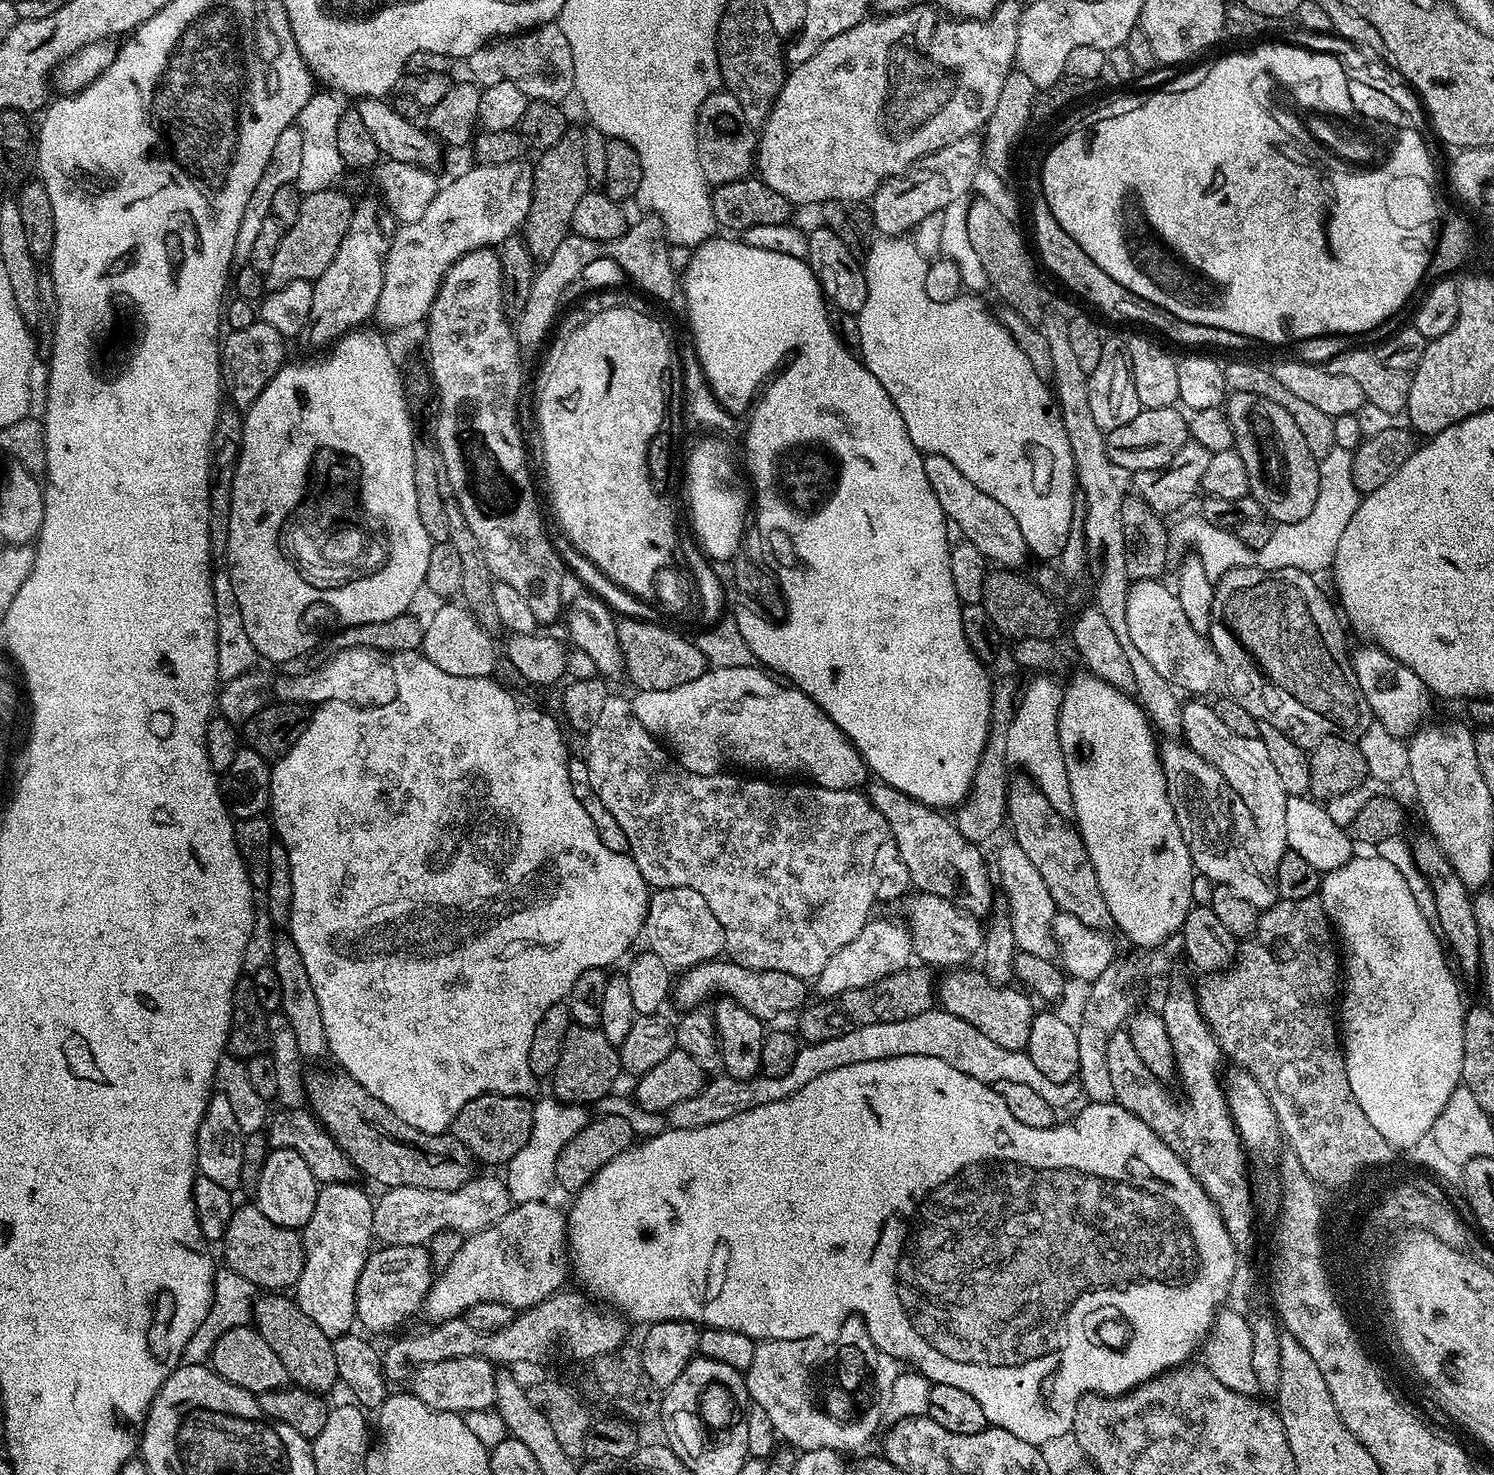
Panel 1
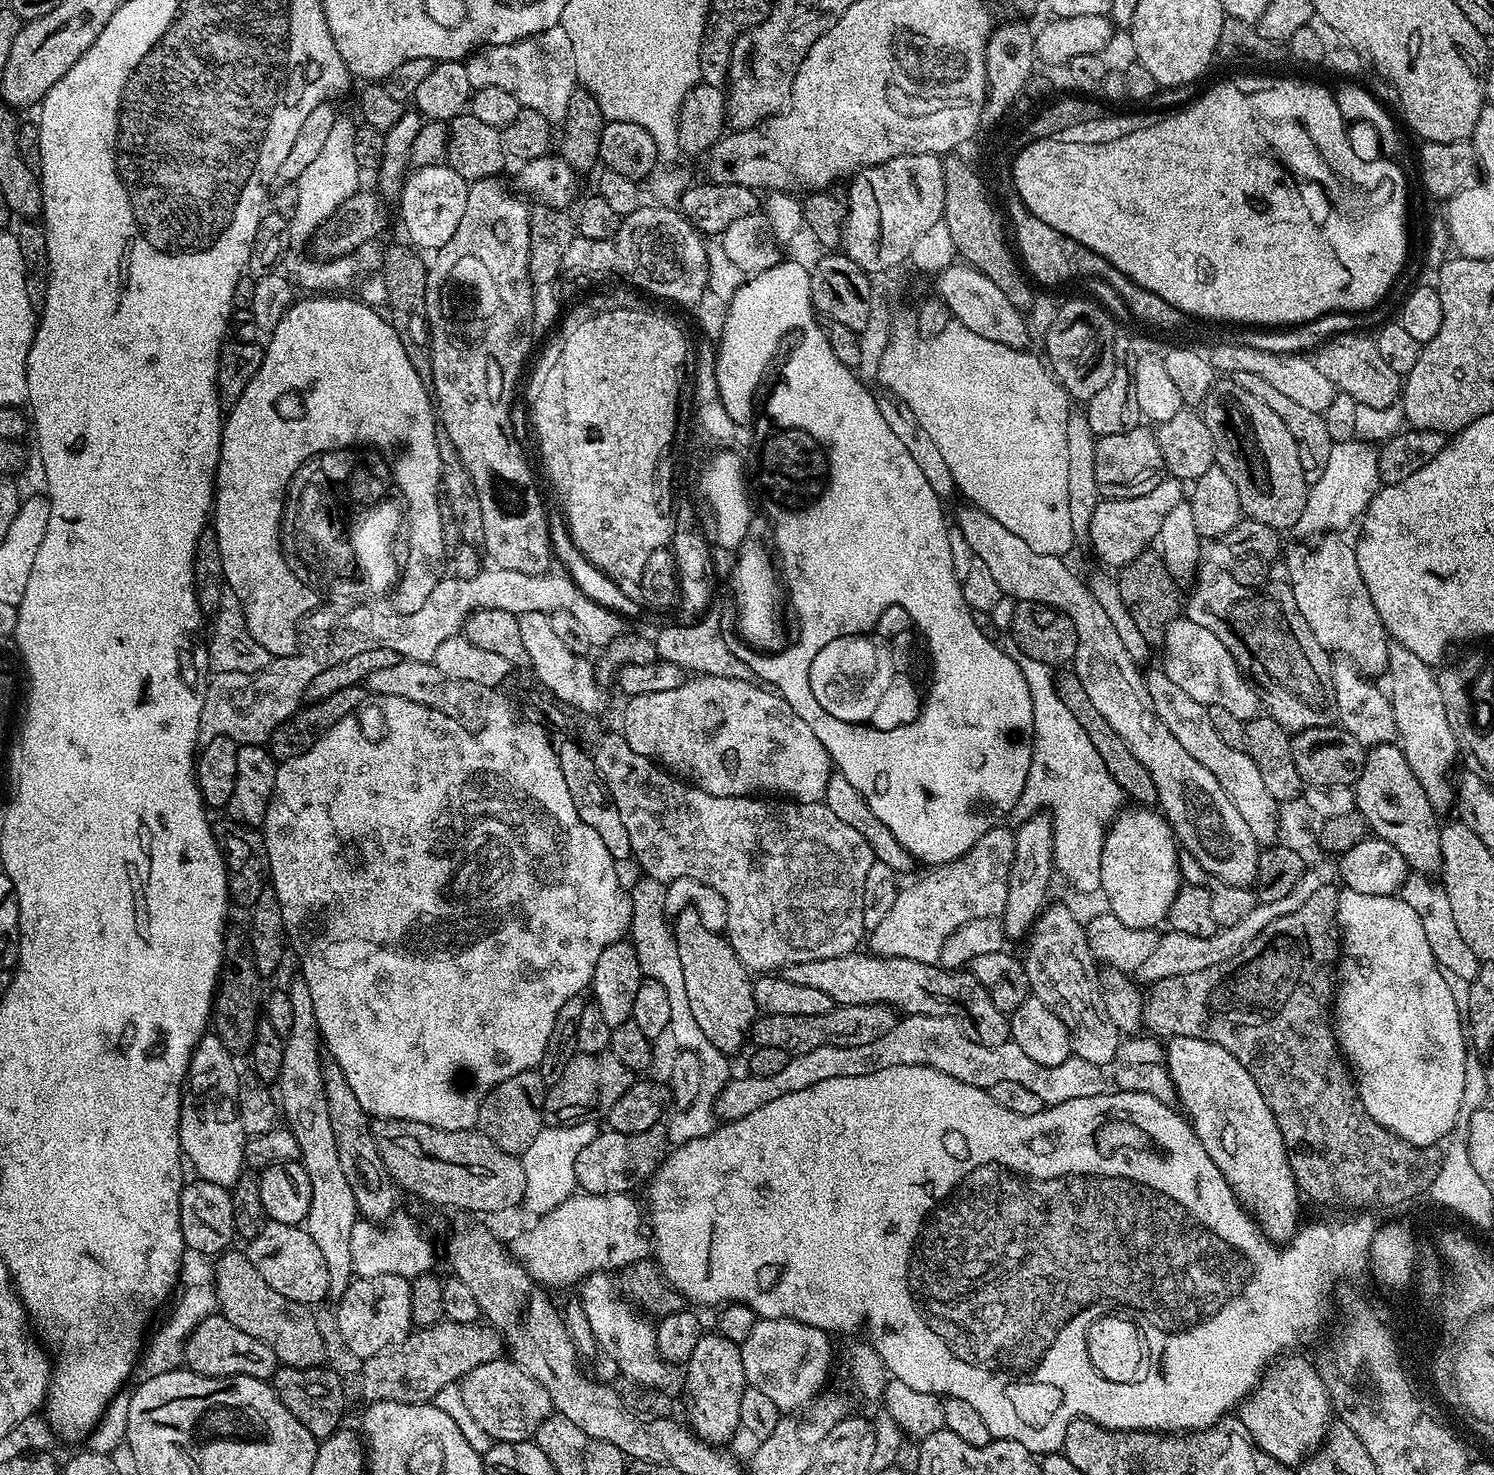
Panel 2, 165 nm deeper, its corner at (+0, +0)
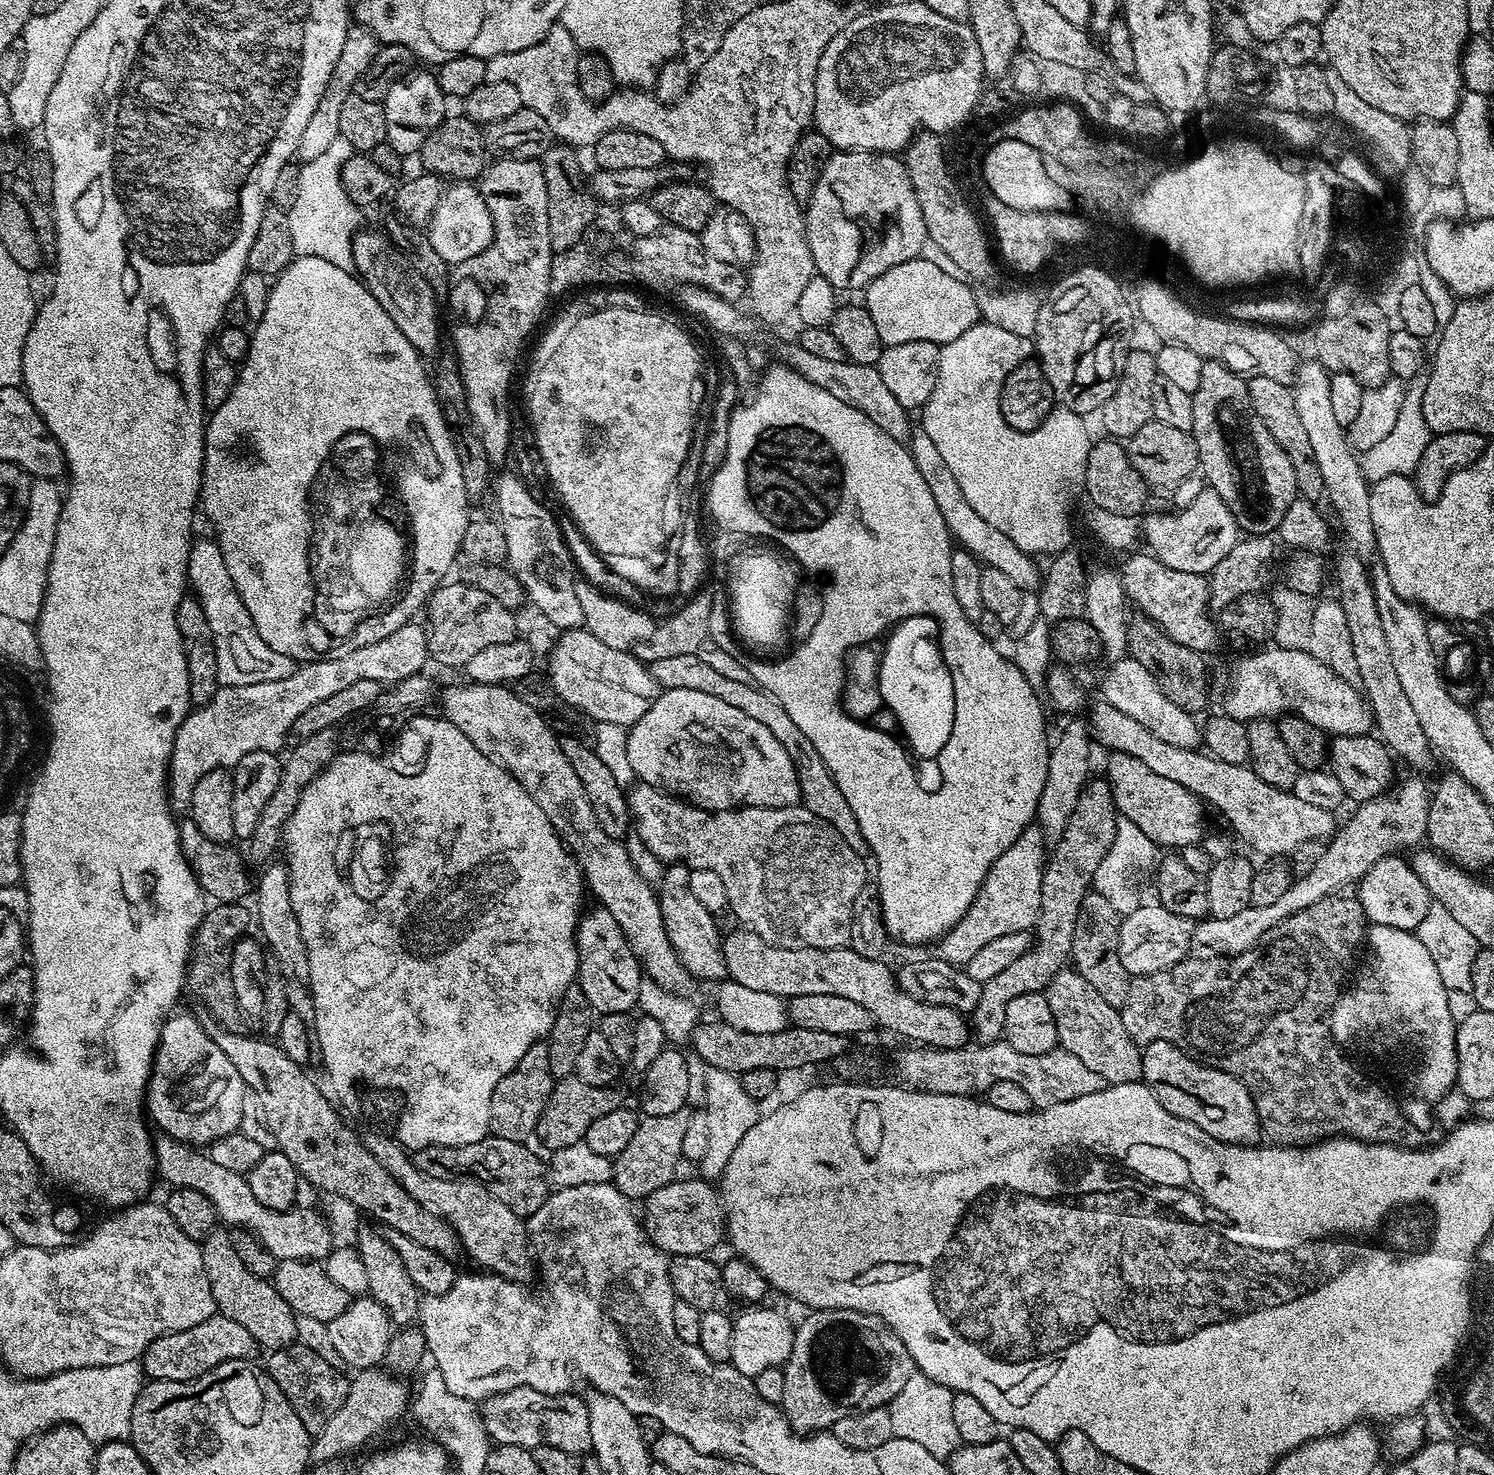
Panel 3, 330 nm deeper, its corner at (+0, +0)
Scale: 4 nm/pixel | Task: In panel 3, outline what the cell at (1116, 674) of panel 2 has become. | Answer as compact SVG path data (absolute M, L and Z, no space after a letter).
M923 430L913 431L910 437L910 451L914 458L914 466L918 466L918 474L922 474L922 479L926 481L926 486L932 495L932 503L940 511L940 516L944 519L944 527L948 529L948 534L953 541L963 551L976 557L981 565L994 570L1002 570L1002 574L1006 574L1006 578L1010 578L1014 586L1022 590L1038 589L1042 572L1040 568L1036 569L1036 564L1032 561L1035 559L1018 546L1014 546L1014 542L1006 538L1002 530L994 530L994 526L990 526L990 522L986 522L986 518L982 518L974 510L974 506L966 502L962 490L958 490L958 482L954 482L954 473L950 470L950 466L946 466L946 461L942 458L938 448L934 446L930 436Z

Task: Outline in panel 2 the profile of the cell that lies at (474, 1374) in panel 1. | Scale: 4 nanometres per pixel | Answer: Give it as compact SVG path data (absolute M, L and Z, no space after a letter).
M501 1358L491 1360L482 1366L474 1366L466 1375L460 1377L458 1389L460 1388L459 1403L486 1430L486 1434L492 1436L493 1441L518 1442L535 1437L538 1426L547 1416L553 1415L554 1409L550 1402L550 1394L526 1374L511 1359Z

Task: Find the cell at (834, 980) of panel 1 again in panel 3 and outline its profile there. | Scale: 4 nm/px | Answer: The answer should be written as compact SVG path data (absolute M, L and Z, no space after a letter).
M1029 826L1022 830L1010 850L1003 852L986 874L980 893L966 910L966 914L939 941L939 959L949 960L957 966L967 966L970 958L982 950L994 938L1002 934L1026 932L1036 927L1042 902L1042 874L1046 859L1046 835L1039 826Z

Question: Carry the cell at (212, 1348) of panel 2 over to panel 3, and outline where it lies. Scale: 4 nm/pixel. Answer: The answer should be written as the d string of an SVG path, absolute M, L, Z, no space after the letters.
M217 1314L206 1318L206 1322L198 1322L198 1326L190 1326L190 1330L178 1330L150 1342L142 1363L145 1377L149 1381L186 1382L197 1380L202 1374L222 1366L222 1362L252 1360L255 1352L258 1352L258 1345L254 1334L250 1334L250 1330L244 1329L240 1323L234 1322L234 1318Z

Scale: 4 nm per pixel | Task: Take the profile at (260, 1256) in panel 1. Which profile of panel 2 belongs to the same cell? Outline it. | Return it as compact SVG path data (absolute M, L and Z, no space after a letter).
M268 1220L258 1235L247 1241L246 1255L254 1270L266 1278L270 1290L278 1290L278 1294L309 1306L329 1299L326 1258L322 1258L322 1250L318 1250L314 1238L310 1238L307 1227Z

